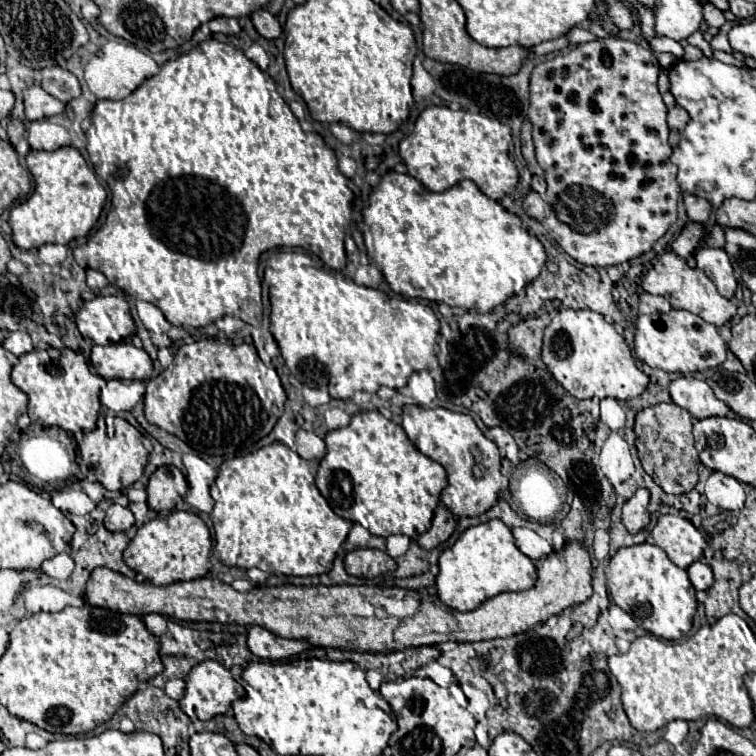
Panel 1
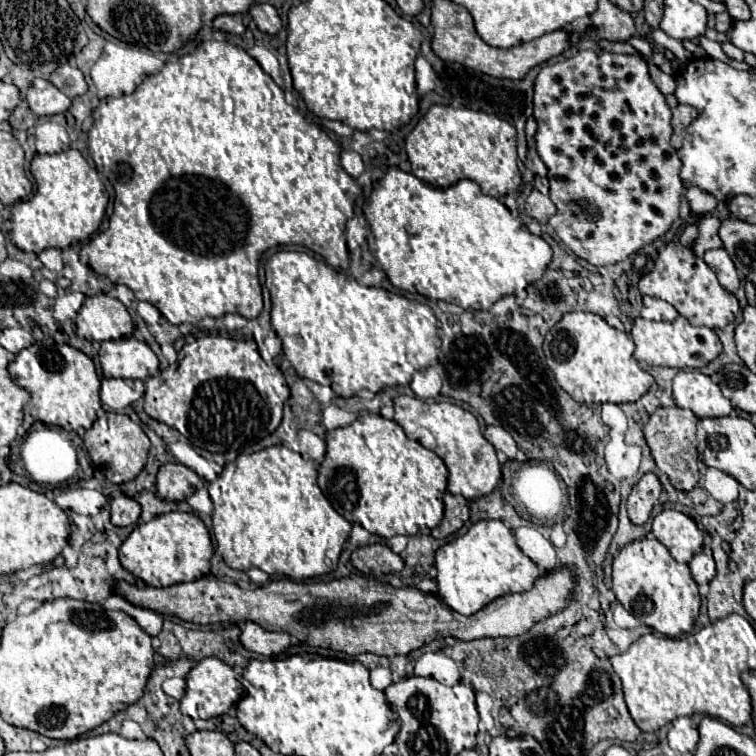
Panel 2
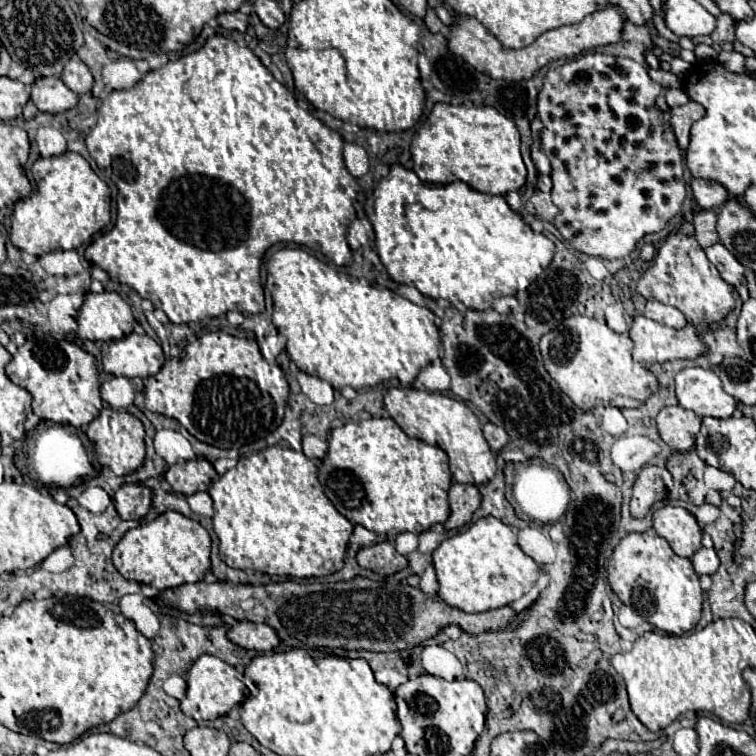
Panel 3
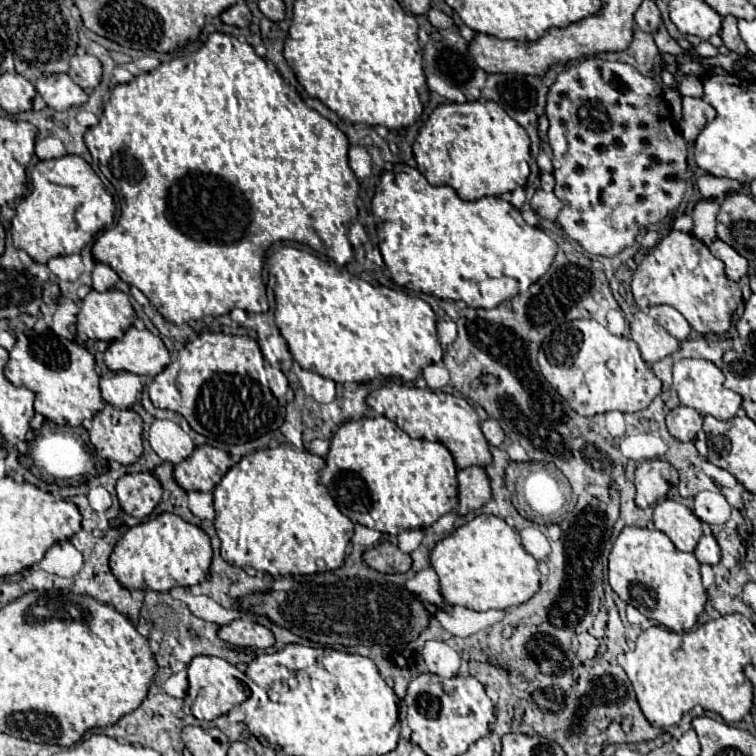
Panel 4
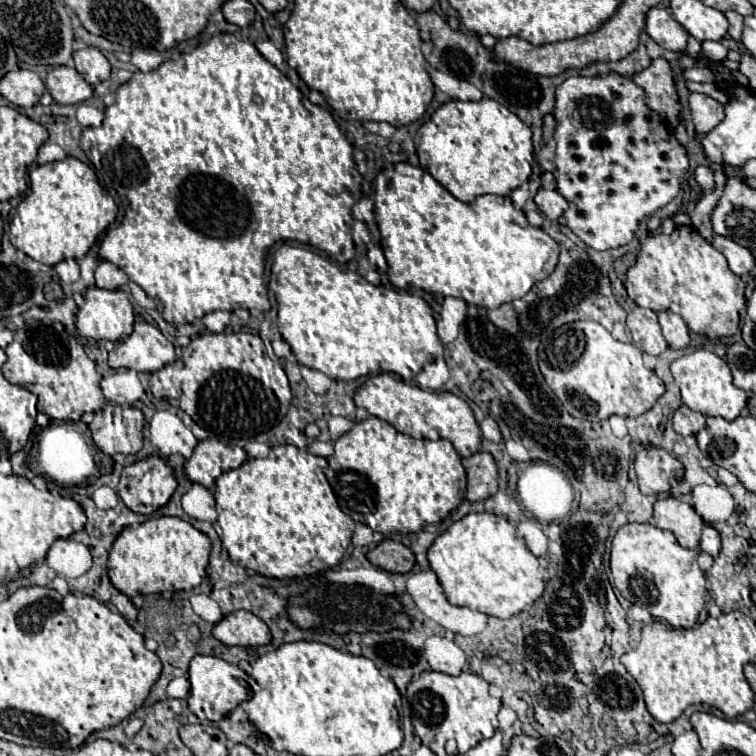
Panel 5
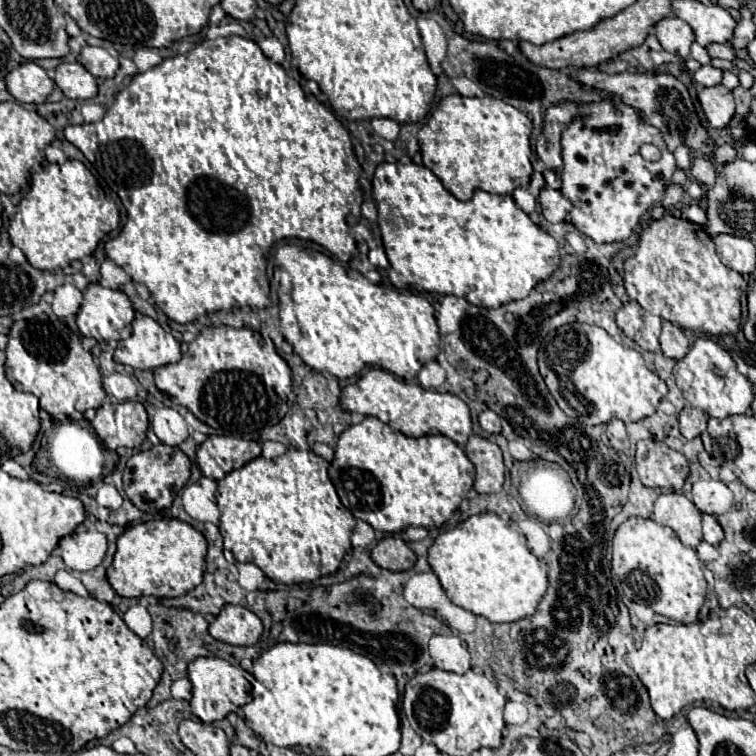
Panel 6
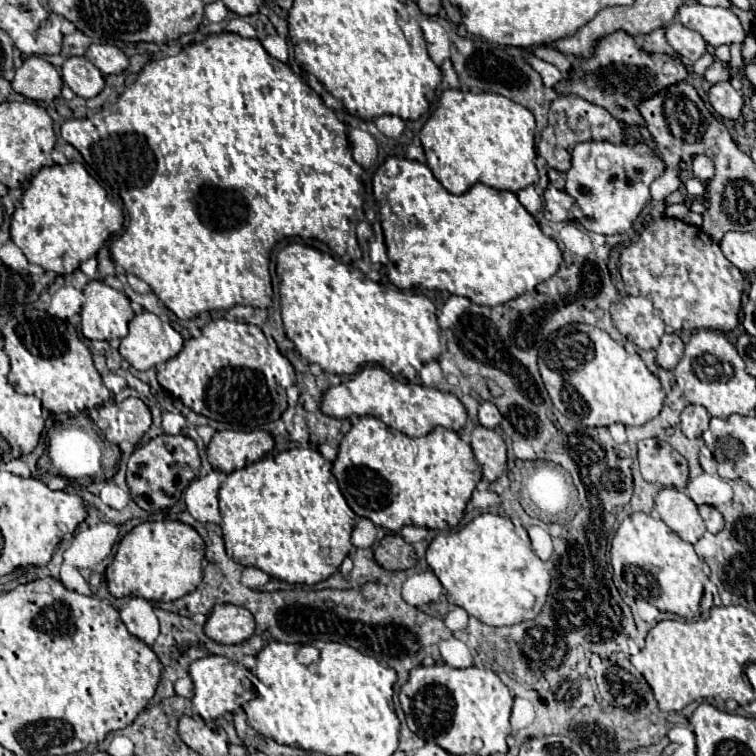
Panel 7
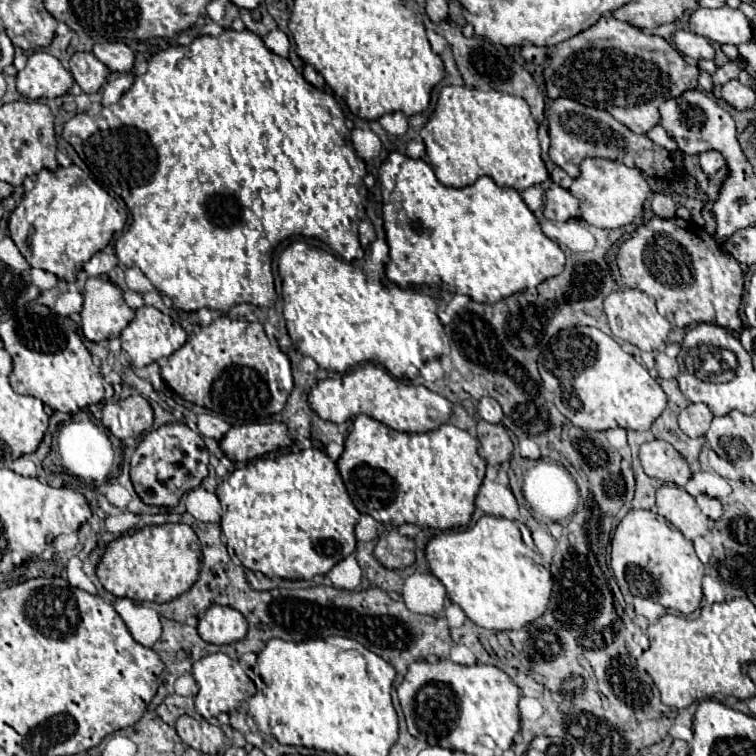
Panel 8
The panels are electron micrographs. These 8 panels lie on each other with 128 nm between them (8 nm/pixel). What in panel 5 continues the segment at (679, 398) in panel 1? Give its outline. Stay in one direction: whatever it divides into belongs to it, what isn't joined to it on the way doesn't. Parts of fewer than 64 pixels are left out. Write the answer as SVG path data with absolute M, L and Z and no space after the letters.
M696 350L692 354L686 354L672 362L672 376L682 392L682 402L688 408L694 408L696 412L702 412L704 416L722 416L724 420L732 422L740 416L740 412L746 408L748 394L742 388L734 386L734 378L730 372L730 366L724 358L716 356L710 350Z

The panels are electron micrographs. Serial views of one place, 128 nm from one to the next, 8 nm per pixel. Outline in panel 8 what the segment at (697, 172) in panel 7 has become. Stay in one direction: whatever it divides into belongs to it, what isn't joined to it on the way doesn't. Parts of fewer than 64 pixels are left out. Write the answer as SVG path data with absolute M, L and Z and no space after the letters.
M708 150L708 152L702 152L702 154L700 154L700 166L702 166L702 170L704 170L706 174L718 172L724 164L726 164L724 156L722 156L720 152L716 152L716 150Z

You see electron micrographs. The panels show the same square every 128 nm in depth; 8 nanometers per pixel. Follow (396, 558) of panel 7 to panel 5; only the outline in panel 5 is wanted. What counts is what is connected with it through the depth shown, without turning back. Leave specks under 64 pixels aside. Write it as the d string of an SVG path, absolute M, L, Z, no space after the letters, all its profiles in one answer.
M386 538L376 548L372 548L368 552L368 560L376 568L382 568L386 572L400 572L400 574L410 572L416 564L412 550L392 538Z

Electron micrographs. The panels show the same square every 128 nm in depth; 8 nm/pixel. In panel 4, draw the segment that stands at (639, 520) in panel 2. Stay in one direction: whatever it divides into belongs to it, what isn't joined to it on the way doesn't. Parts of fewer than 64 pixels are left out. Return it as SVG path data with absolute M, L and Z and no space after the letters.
M644 460L636 472L636 504L646 508L668 496L678 486L678 470L666 460Z

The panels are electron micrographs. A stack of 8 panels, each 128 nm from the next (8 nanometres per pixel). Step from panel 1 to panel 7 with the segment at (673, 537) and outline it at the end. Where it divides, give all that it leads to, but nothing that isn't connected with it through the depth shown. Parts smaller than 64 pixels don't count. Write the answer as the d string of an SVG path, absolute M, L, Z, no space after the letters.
M662 488L656 494L656 512L658 516L686 542L694 544L698 538L704 536L706 526L702 516L698 514L698 508L694 500L676 490L676 488Z

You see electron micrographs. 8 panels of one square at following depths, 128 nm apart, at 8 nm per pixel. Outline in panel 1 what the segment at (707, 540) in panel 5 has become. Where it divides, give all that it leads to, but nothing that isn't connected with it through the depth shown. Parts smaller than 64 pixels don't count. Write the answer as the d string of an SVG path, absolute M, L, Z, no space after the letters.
M694 562L692 566L688 566L688 576L690 576L690 582L696 590L708 590L714 582L712 568L704 562Z

